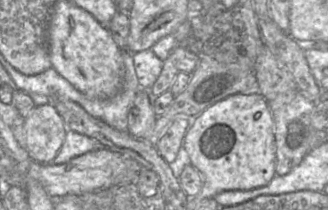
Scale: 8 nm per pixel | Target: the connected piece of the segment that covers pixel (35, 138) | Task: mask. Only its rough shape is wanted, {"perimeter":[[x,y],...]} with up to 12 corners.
{"perimeter":[[50,103],[34,106],[23,128],[30,159],[52,162],[67,132]]}

